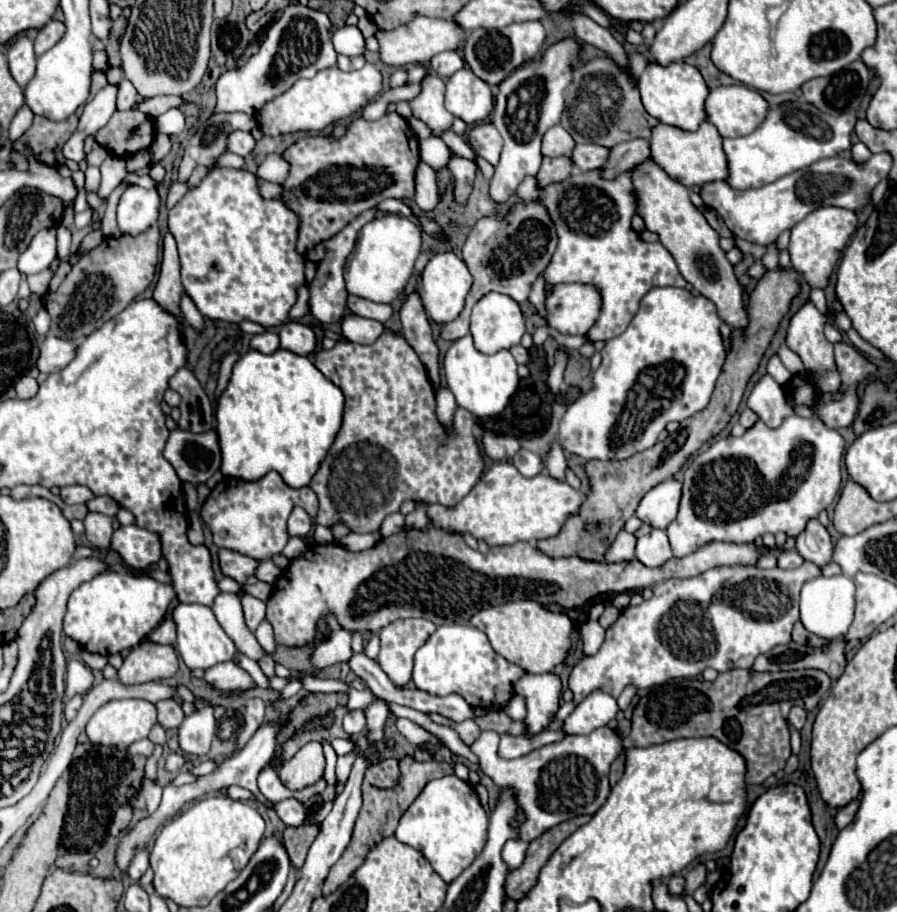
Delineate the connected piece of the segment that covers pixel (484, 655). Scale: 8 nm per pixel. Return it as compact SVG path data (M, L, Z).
M443 625L419 647L415 653L413 683L417 689L431 695L461 695L471 707L485 707L489 711L503 709L513 695L511 683L521 679L525 671L493 651L487 635L473 625Z

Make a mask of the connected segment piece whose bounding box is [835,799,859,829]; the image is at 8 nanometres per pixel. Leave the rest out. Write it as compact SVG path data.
M855 799L855 801L847 803L845 807L841 807L839 813L837 813L837 817L835 817L837 827L839 827L839 829L847 827L847 823L851 823L851 819L855 817L855 811L857 811L857 809L859 809L859 799Z

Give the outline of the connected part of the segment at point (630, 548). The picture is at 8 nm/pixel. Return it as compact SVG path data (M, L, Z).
M621 531L615 539L615 543L607 549L605 555L605 563L623 563L623 561L631 561L635 559L635 535Z

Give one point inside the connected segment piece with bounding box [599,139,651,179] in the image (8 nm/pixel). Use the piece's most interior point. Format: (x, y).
(621, 158)

